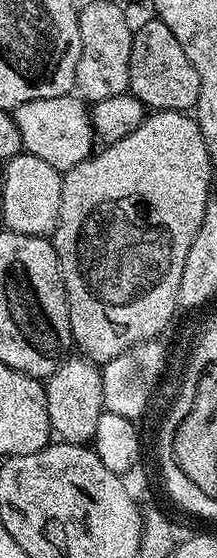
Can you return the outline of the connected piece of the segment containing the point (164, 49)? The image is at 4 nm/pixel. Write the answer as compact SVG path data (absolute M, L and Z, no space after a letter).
M149 18L141 28L137 27L133 31L128 92L138 97L145 109L188 112L196 107L199 89L198 70L190 66L186 50L182 50L178 38L170 34L170 26L166 26L166 22Z

